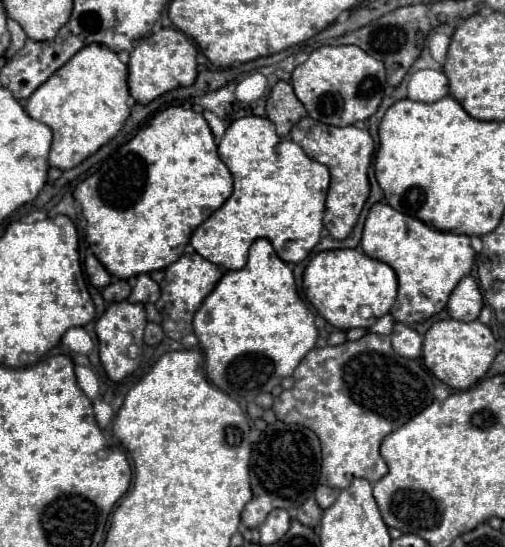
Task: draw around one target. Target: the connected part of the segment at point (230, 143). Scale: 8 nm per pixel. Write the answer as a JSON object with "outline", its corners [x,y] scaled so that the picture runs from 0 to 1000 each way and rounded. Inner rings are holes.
{"outline":[[[505,210],[453,229],[434,261],[434,287],[461,320],[461,356],[386,419],[382,455],[410,477],[461,495],[485,488],[497,444],[525,433],[564,481],[600,477],[636,437],[651,309],[608,287],[588,261],[552,250],[533,218]]]}

